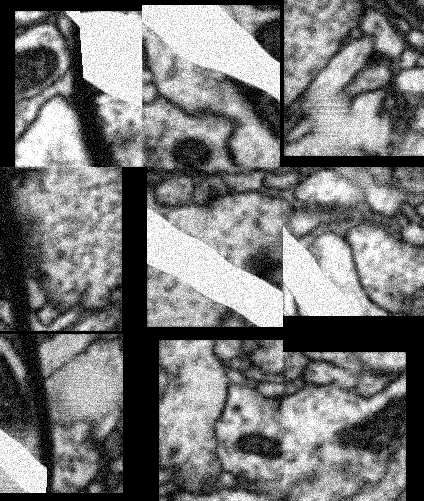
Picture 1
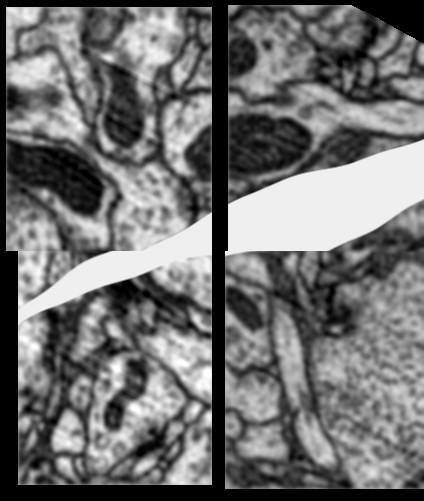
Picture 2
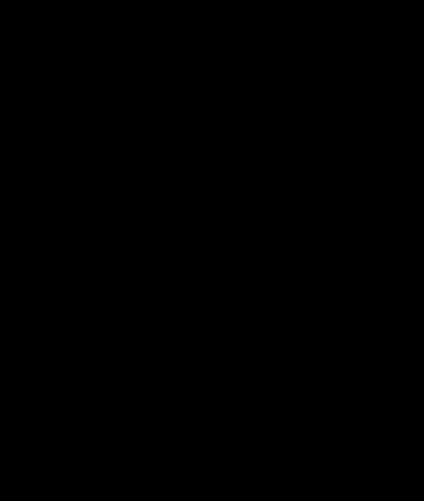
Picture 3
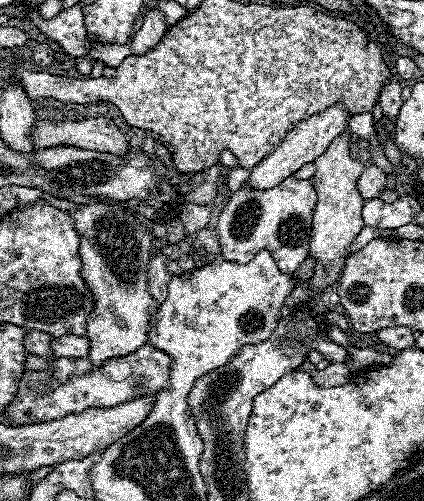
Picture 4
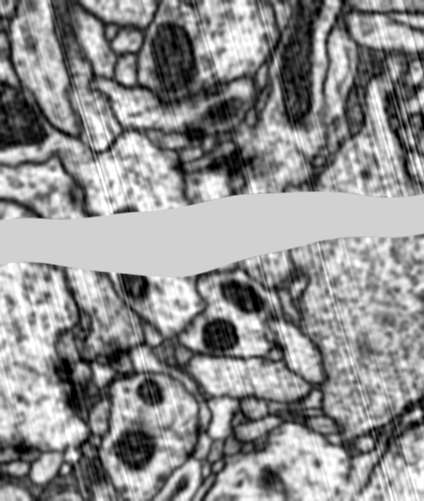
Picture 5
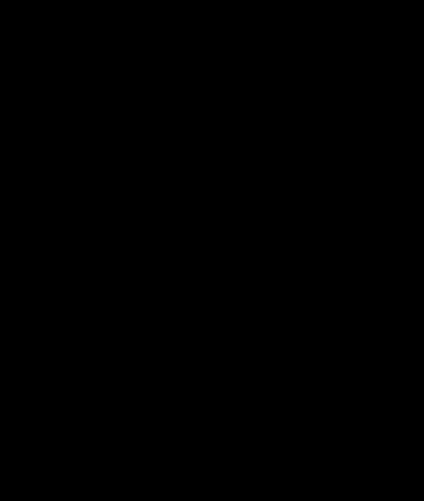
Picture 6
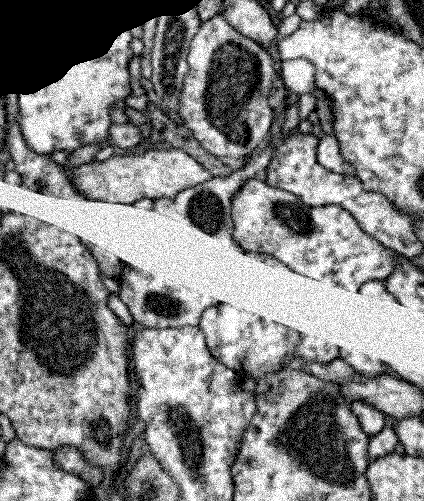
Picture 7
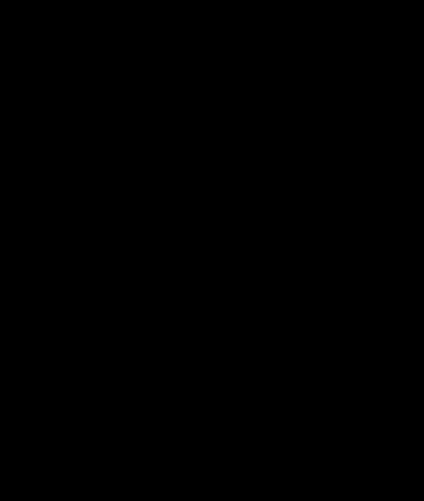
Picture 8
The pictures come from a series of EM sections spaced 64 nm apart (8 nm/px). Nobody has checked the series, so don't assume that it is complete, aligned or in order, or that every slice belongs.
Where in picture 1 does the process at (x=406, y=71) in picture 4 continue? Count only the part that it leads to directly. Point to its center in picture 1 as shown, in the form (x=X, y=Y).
(x=417, y=39)

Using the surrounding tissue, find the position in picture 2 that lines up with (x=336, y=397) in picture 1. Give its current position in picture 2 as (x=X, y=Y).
(x=167, y=56)

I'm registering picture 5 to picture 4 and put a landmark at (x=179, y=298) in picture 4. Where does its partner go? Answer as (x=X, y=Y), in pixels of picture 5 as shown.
(x=160, y=161)

